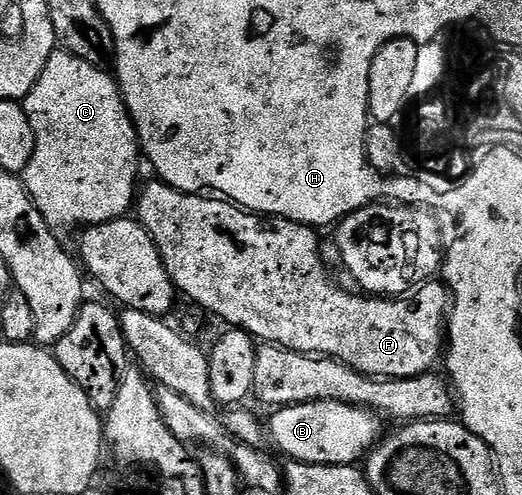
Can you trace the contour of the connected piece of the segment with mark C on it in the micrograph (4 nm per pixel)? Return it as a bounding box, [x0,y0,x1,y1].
[22,50,142,230]

